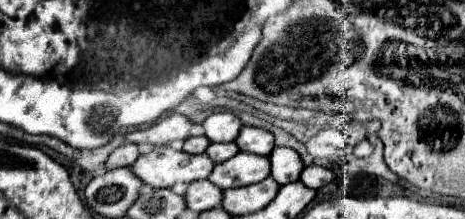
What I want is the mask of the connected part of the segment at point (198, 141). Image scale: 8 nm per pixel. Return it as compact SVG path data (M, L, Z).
M188 137L188 139L184 141L184 147L182 147L182 149L184 149L186 153L198 155L198 153L204 153L208 145L210 145L210 141L208 141L206 137Z

